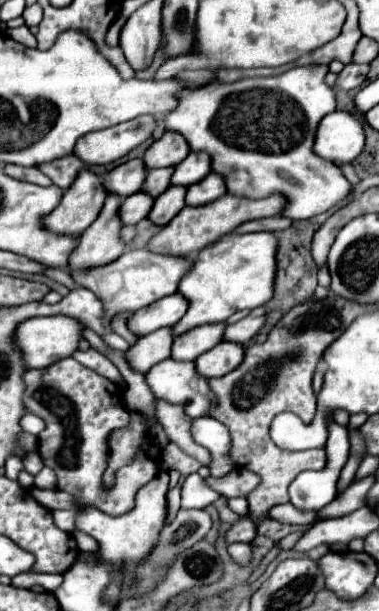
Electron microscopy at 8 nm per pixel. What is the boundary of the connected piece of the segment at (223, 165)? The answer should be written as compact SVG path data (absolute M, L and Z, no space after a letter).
M295 67L295 69L291 69L291 71L287 71L283 75L277 75L277 77L255 77L255 79L241 79L241 81L235 81L235 83L219 83L219 81L215 81L215 83L209 83L209 85L193 89L193 91L181 91L177 109L171 111L165 117L165 129L181 133L189 141L191 151L209 151L209 155L213 159L213 171L225 175L229 193L243 195L243 197L267 197L271 193L281 193L281 195L287 197L287 205L285 205L285 211L283 211L285 217L293 219L293 221L295 219L311 219L313 215L319 215L319 213L327 211L329 207L337 205L349 193L349 187L351 187L337 165L333 165L333 163L329 163L329 161L325 161L325 159L321 159L319 155L313 153L313 141L315 141L315 133L317 133L319 121L327 113L335 111L335 91L331 87L327 87L325 81L323 81L327 71L329 71L327 67Z

